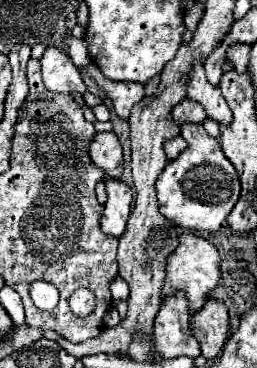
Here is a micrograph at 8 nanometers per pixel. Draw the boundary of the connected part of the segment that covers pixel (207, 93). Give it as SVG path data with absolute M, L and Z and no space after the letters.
M196 66L196 70L192 72L188 98L198 100L206 108L206 114L210 118L214 118L216 122L230 122L230 116L232 116L230 108L228 108L222 92L220 92L220 88L212 86L206 80L206 74L204 74L202 66Z

